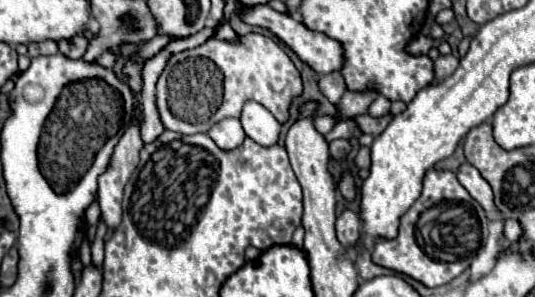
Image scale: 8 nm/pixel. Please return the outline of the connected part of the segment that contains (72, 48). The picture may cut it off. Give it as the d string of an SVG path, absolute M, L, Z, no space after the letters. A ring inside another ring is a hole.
M80 33L80 35L74 35L72 39L62 39L62 41L58 41L58 47L60 47L60 53L64 53L66 57L78 59L78 57L84 55L84 51L86 51L86 47L88 47L88 39L86 39L84 33Z

